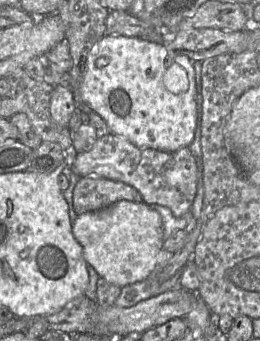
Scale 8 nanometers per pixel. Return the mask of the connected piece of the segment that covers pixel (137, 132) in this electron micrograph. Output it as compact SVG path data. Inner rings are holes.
M105 34L88 53L79 94L91 109L104 119L111 133L125 137L138 147L171 152L189 147L193 141L197 120L193 61L167 45L137 36ZM171 63L178 63L187 73L189 87L183 93L172 93L163 83L163 74Z

